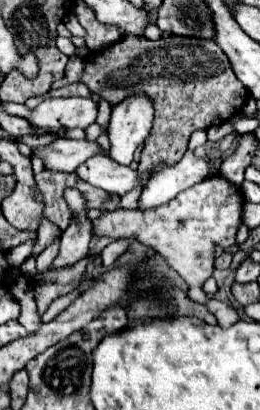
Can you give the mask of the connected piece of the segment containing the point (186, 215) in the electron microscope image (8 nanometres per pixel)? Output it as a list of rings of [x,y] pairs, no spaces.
[[[207,178],[177,194],[171,202],[155,210],[117,208],[113,212],[103,212],[101,218],[93,220],[93,232],[99,236],[109,236],[113,240],[133,236],[141,244],[151,246],[187,282],[189,298],[199,304],[205,304],[209,311],[215,314],[221,326],[231,326],[239,320],[237,312],[228,303],[207,298],[207,294],[203,292],[203,282],[213,274],[215,246],[229,248],[235,244],[235,234],[241,224],[241,210],[241,188],[229,184],[225,178]]]

